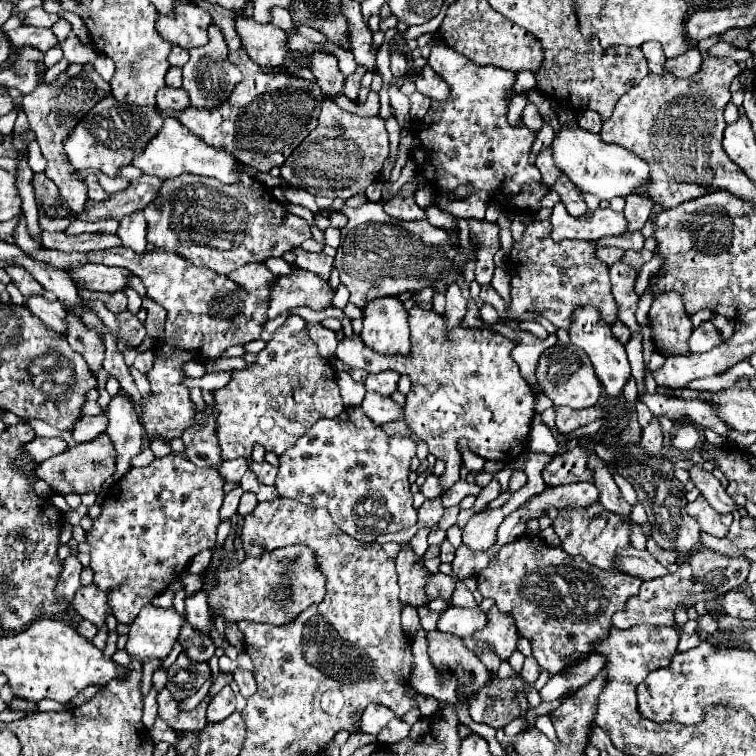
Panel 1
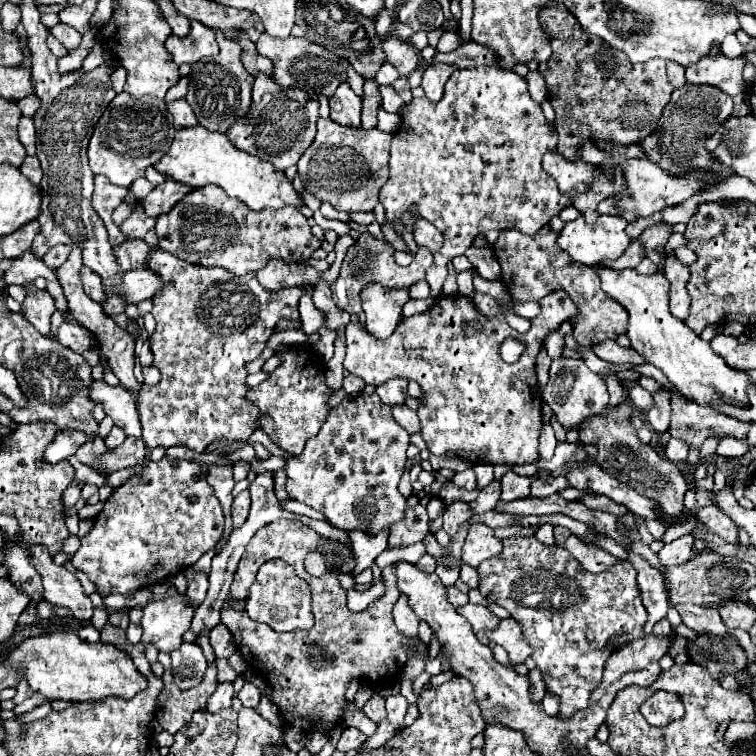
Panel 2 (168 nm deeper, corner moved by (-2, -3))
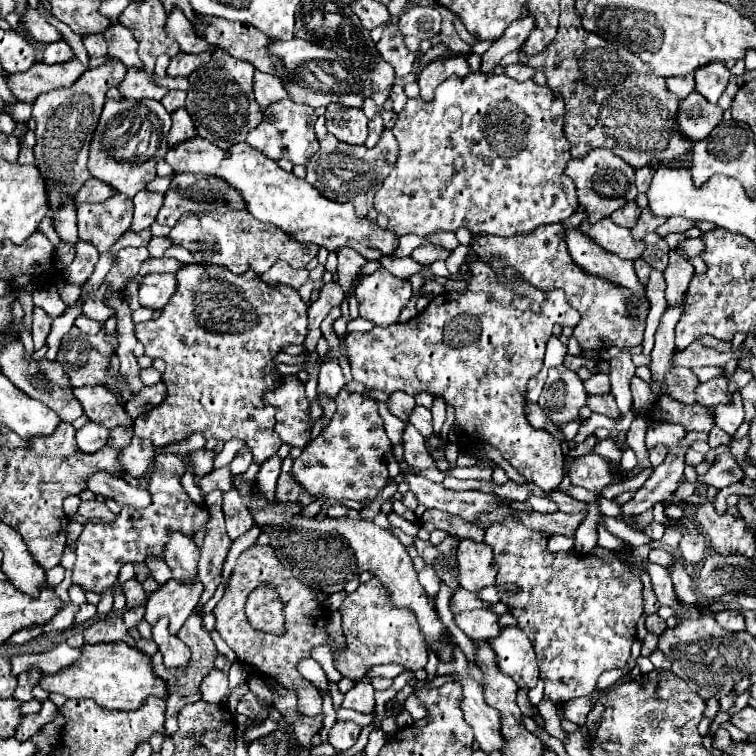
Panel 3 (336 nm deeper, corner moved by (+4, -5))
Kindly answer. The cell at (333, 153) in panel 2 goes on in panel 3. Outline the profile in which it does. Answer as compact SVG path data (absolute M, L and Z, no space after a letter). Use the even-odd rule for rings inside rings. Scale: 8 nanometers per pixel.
M325 117L317 119L315 133L321 149L311 157L305 179L315 189L319 189L319 193L325 195L327 199L333 199L339 203L353 203L357 207L357 213L365 215L373 207L373 197L381 187L381 181L391 173L397 161L397 139L393 137L391 131L387 131L387 135L383 135L379 141L379 161L365 161L365 153L369 149L365 145L349 145L335 139L325 127Z

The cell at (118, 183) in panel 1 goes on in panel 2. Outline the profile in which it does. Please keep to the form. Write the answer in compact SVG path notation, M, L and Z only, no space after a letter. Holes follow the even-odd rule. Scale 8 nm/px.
M141 177L141 179L137 179L137 181L129 187L129 191L131 191L131 193L135 193L135 195L137 195L137 199L143 199L143 197L153 189L153 187L155 187L155 185L151 185L147 179L143 179L143 177Z

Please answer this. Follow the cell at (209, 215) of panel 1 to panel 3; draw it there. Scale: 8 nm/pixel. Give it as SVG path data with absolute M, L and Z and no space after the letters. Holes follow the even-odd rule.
M227 211L225 215L221 215L221 213L205 213L201 217L199 215L185 215L171 229L169 237L173 239L175 245L183 245L185 249L189 249L199 265L221 265L221 267L227 267L227 269L231 269L233 273L239 273L239 275L245 273L245 271L255 271L257 275L261 275L269 267L273 267L273 263L279 261L279 259L285 259L291 267L301 269L313 257L317 257L317 253L319 253L319 245L299 243L295 239L289 239L287 233L267 233L265 225L261 225L261 221L257 221L255 217L249 217L247 211Z

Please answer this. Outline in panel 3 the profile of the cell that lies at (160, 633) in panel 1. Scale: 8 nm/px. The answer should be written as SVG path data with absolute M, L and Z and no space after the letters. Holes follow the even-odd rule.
M169 579L165 585L161 585L157 591L153 591L147 599L147 611L145 619L149 625L155 625L159 617L169 617L171 625L169 631L173 635L179 633L185 619L195 609L203 589L197 579L183 583L177 579Z

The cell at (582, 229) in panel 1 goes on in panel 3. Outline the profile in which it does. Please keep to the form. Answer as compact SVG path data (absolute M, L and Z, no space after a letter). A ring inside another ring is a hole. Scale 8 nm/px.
M601 219L599 223L583 221L581 229L593 237L597 245L601 245L605 251L619 255L621 259L639 259L645 251L645 241L637 241L631 235L631 229L615 225L611 219Z

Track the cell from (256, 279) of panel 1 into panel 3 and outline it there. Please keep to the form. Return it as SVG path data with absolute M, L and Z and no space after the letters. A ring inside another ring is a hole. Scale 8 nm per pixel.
M277 261L267 273L261 275L261 279L267 285L287 285L293 289L299 289L307 281L307 277L309 277L307 269L293 269L285 261Z

